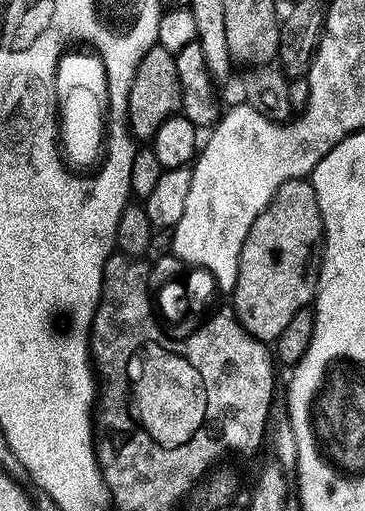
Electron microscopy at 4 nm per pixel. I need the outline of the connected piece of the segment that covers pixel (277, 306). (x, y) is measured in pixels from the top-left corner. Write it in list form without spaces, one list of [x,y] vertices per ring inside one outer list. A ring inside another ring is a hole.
[[[306,177],[281,184],[253,221],[241,248],[236,286],[229,299],[239,323],[259,342],[274,343],[294,314],[314,303],[324,237],[317,192]]]

